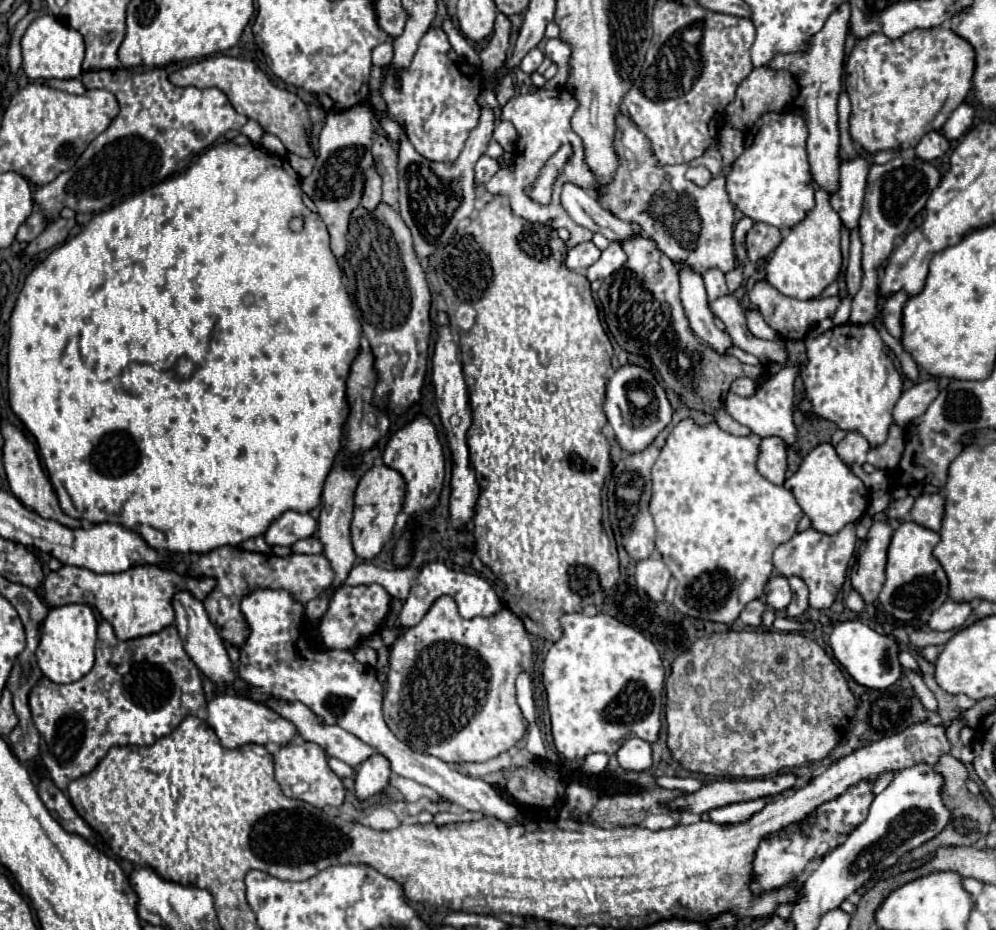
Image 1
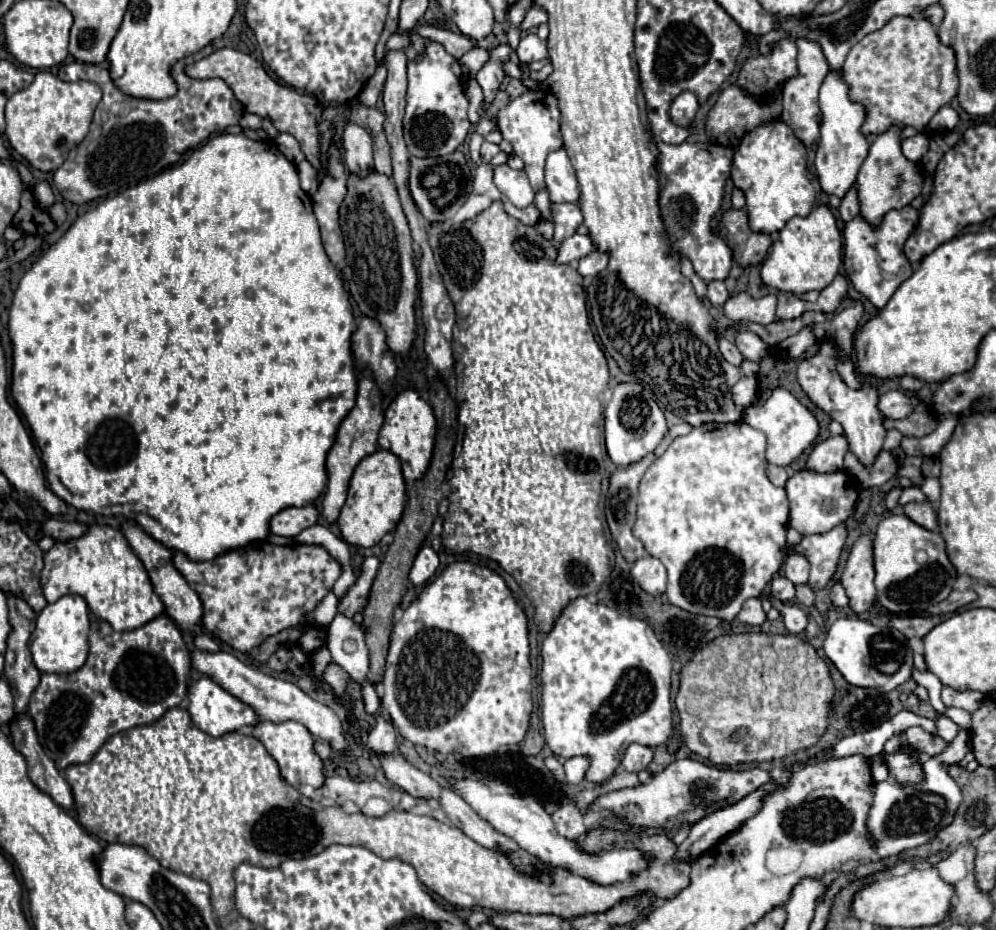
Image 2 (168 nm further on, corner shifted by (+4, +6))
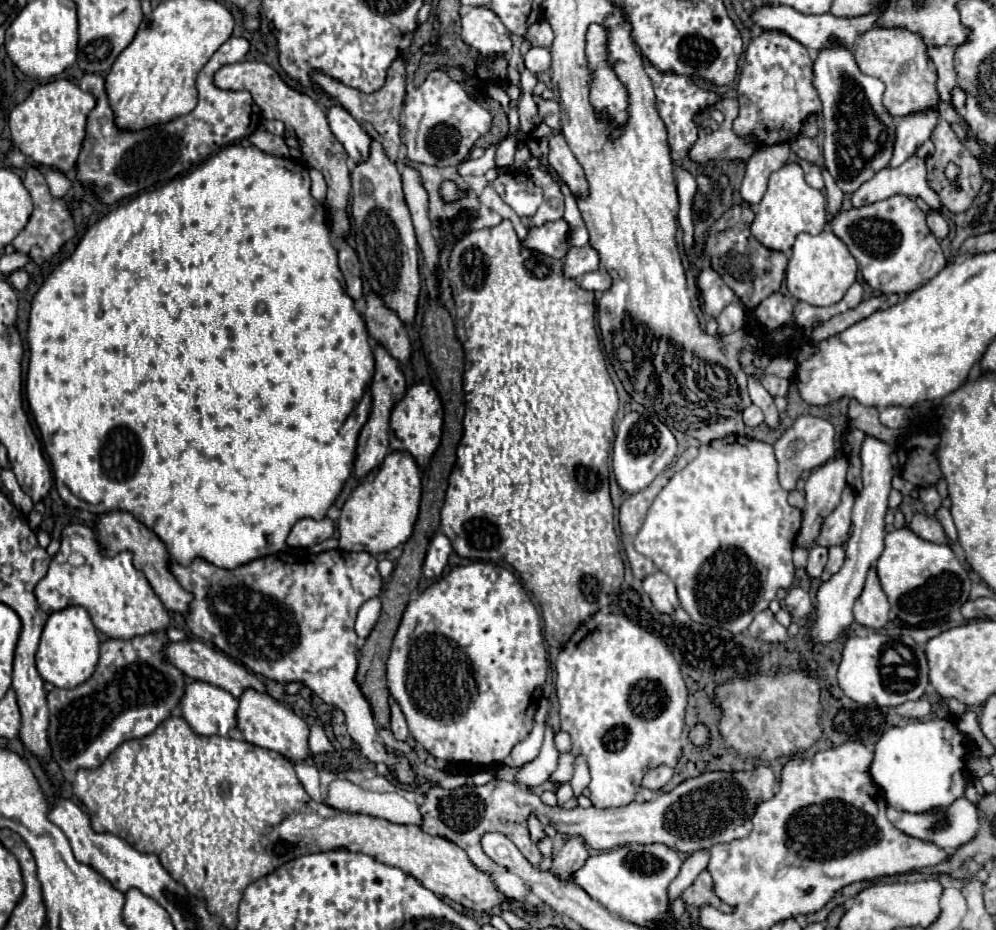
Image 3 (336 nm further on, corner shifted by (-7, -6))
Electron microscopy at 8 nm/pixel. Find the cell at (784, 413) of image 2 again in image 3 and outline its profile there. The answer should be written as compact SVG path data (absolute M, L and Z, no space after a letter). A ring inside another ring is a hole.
M799 416L791 428L785 430L785 434L775 442L775 456L779 462L779 484L793 492L795 484L805 470L813 470L823 466L827 460L835 456L835 430L829 420L817 418L817 416Z

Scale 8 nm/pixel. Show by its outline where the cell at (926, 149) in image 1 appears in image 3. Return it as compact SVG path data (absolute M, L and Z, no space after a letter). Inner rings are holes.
M911 156L897 168L883 168L879 170L871 180L863 182L853 194L851 202L853 206L861 204L873 204L877 200L885 200L895 194L905 194L909 198L923 198L929 208L941 212L941 200L939 196L927 186L927 172L925 172L925 160Z

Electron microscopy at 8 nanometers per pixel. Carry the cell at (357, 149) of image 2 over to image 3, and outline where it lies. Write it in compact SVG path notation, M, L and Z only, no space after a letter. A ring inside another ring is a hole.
M339 104L331 106L327 110L327 120L333 136L343 144L345 152L355 160L361 162L365 156L369 156L369 134L365 134L359 126L359 122Z

